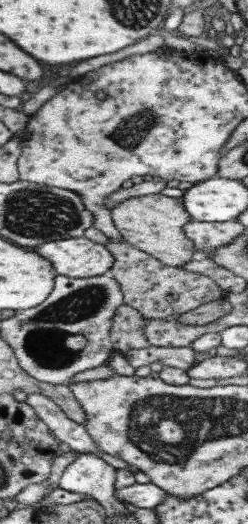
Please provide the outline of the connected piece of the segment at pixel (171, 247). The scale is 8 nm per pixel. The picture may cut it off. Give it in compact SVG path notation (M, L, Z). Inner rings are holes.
M160 193L135 196L121 201L110 210L114 226L121 232L123 240L150 254L164 266L182 267L196 255L196 248L185 237L183 225L191 221L181 199Z

